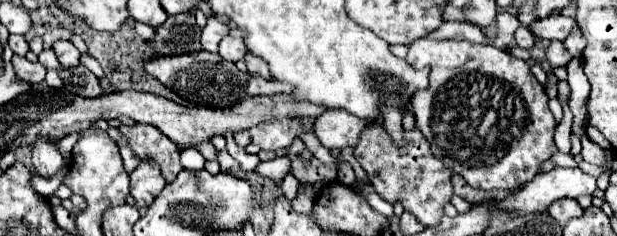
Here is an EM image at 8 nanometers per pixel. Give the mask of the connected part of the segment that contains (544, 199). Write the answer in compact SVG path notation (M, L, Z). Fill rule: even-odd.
M554 167L550 173L538 173L516 195L496 201L492 209L504 209L512 213L540 213L556 199L576 199L580 195L592 195L596 189L596 177L586 175L578 167Z

